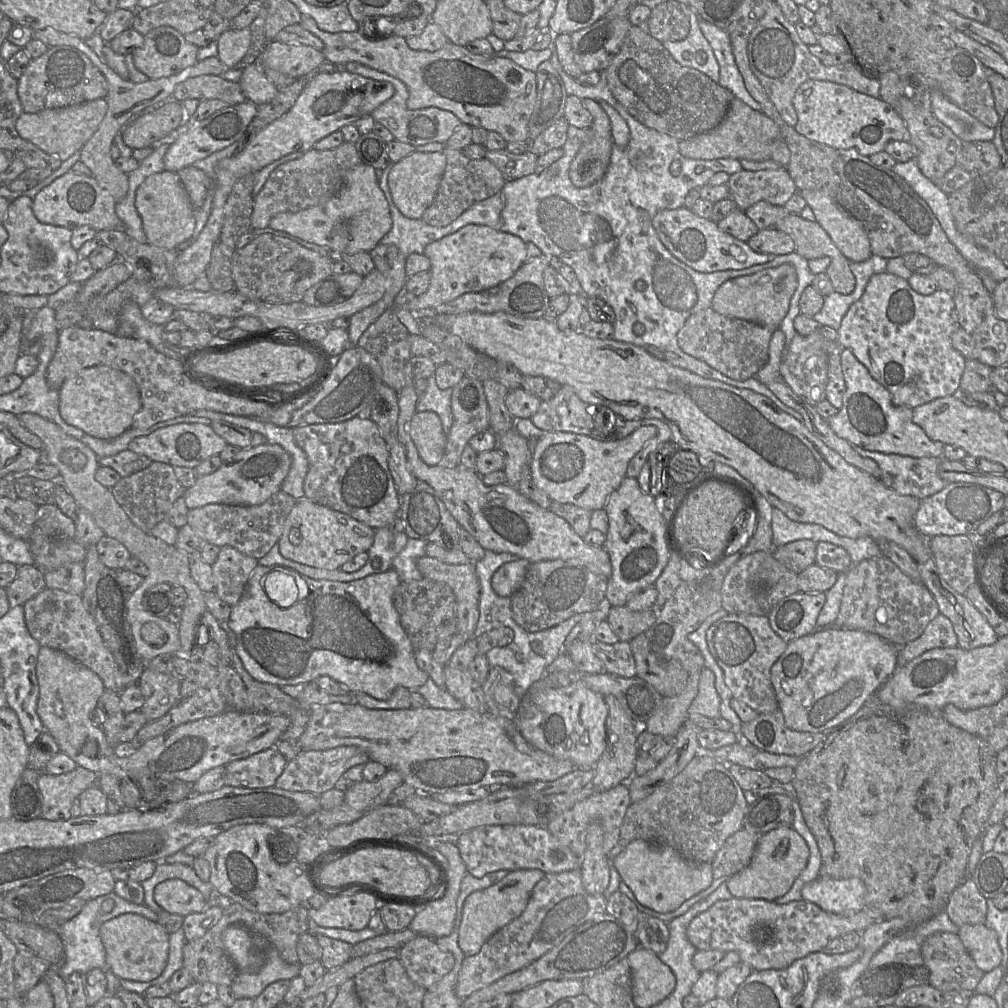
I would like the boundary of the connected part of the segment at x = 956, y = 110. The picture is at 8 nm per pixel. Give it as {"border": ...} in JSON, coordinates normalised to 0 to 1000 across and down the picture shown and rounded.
{"border":[[[931,88],[923,91],[924,109],[927,115],[944,129],[956,142],[984,140],[986,127],[981,127],[941,100]]]}

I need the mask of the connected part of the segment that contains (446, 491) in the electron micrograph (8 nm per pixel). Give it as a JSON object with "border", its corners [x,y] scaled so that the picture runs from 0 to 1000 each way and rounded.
{"border":[[[410,380],[395,388],[395,436],[402,443],[406,465],[415,476],[422,477],[433,487],[455,521],[481,546],[492,549],[504,548],[527,559],[541,556],[573,558],[591,569],[606,572],[606,555],[598,542],[582,540],[560,514],[528,498],[518,491],[513,483],[503,479],[483,482],[473,467],[466,466],[458,460],[444,464],[421,459],[407,433],[407,418],[413,410],[415,395]]]}

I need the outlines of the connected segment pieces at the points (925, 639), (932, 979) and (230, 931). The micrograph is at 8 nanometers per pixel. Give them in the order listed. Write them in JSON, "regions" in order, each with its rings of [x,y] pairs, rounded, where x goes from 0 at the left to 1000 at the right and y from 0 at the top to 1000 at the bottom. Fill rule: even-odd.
{"regions":[[[[932,608],[918,622],[908,635],[894,641],[891,649],[891,661],[897,660],[917,647],[926,643],[943,643],[950,641],[950,633],[943,616]]],[[[929,925],[916,934],[914,938],[916,957],[922,962],[921,976],[931,982],[959,982],[967,984],[976,964],[971,961],[949,926]]],[[[240,917],[228,918],[220,927],[222,941],[235,960],[235,968],[228,977],[233,990],[253,991],[267,976],[276,972],[286,972],[298,968],[299,956],[283,954],[268,936],[251,927]]]]}

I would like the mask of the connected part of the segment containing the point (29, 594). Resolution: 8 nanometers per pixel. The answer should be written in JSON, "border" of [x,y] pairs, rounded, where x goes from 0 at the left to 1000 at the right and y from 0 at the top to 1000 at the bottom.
{"border":[[[33,560],[19,562],[15,574],[5,585],[10,602],[16,602],[23,601],[45,583],[44,569]]]}

